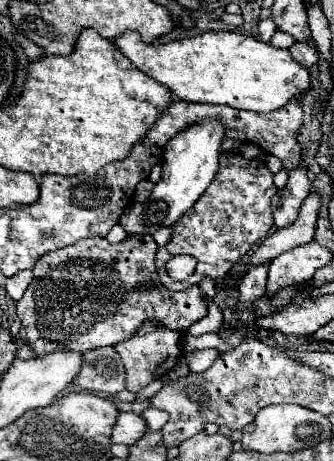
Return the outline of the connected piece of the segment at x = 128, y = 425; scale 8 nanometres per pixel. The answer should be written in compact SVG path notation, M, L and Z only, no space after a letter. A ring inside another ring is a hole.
M121 413L117 417L117 423L113 425L111 441L131 445L135 439L143 437L145 431L147 431L147 425L145 425L141 415L137 415L137 413Z

